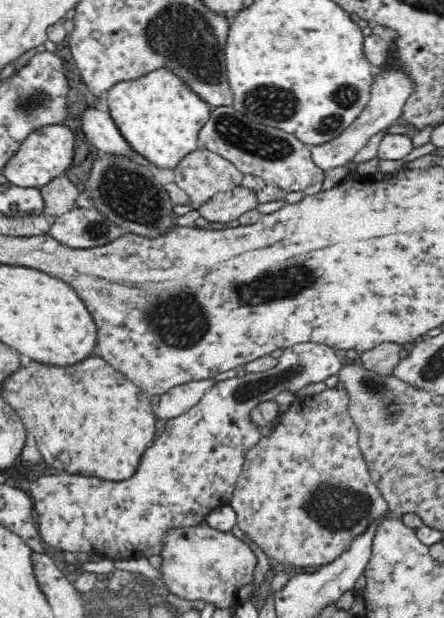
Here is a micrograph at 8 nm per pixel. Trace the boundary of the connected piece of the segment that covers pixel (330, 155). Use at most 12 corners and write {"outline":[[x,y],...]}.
{"outline":[[392,56],[341,135],[310,146],[323,170],[349,163],[397,124],[413,84]]}

